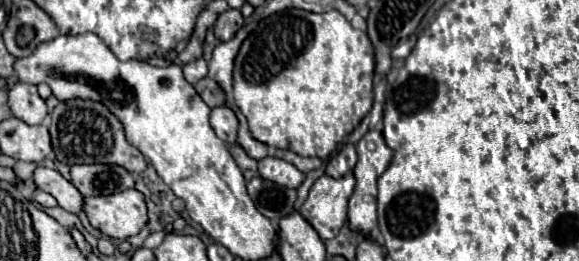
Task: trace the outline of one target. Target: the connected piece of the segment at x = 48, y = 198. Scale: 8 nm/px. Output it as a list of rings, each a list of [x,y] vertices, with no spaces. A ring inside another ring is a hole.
[[[34,189],[32,195],[30,195],[32,201],[40,203],[42,207],[56,207],[56,199],[52,195],[48,195],[46,191],[40,191],[40,189]]]

